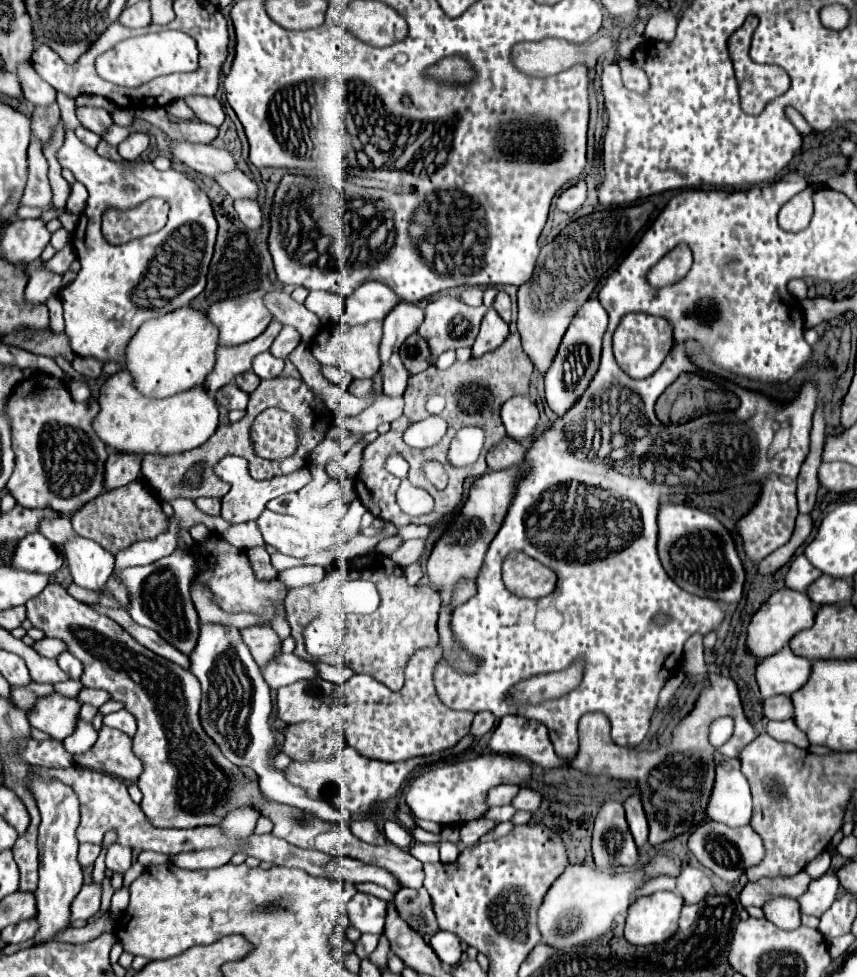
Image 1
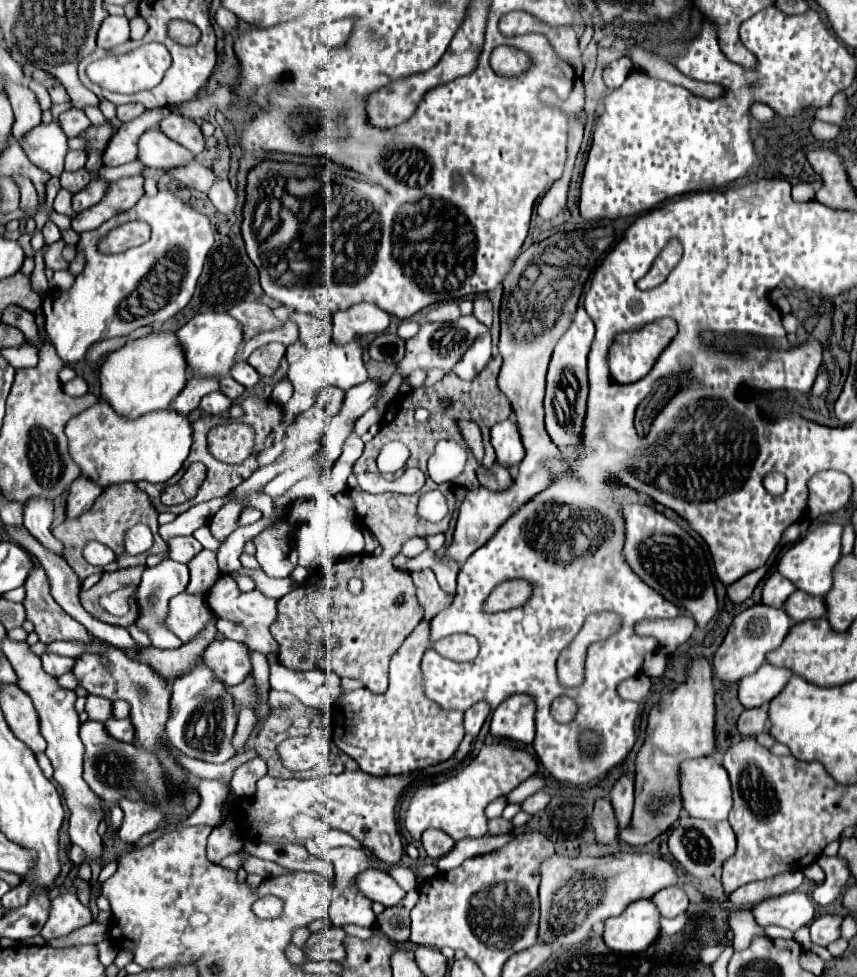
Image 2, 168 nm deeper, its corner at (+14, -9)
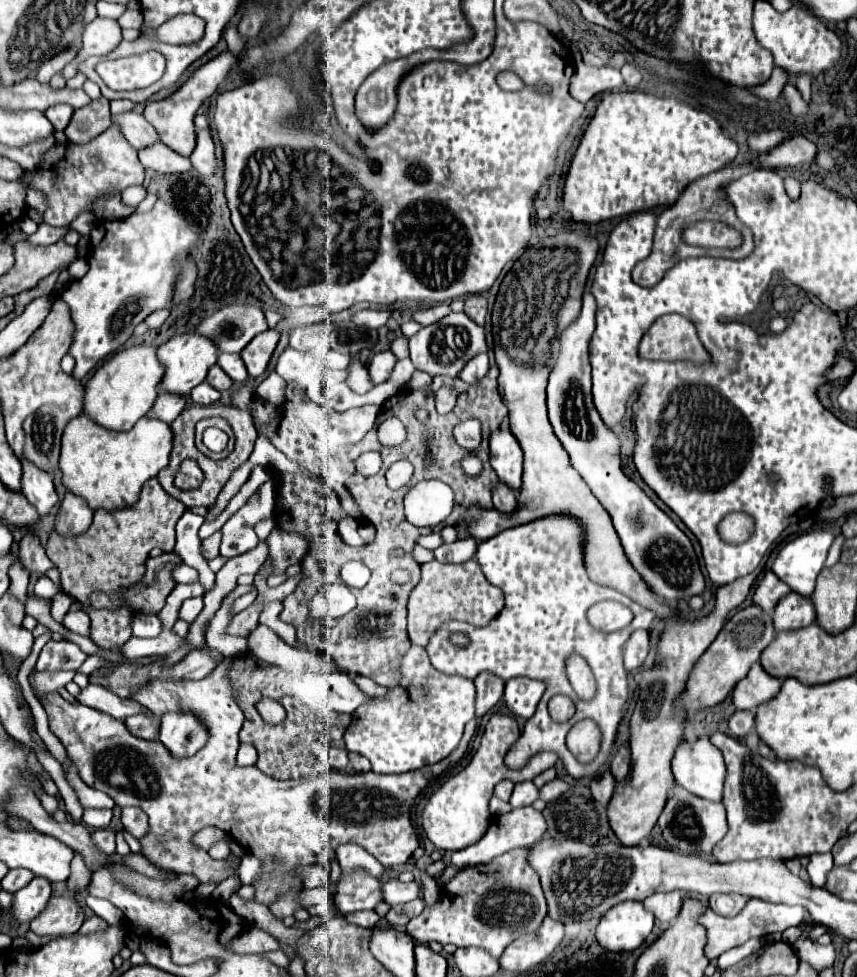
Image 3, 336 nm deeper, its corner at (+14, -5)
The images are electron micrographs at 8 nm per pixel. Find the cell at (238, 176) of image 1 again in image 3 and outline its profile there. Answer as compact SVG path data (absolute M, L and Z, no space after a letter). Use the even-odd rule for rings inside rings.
M154 143L146 149L140 149L140 161L146 169L154 169L156 173L186 173L192 169L190 159L174 153L170 147L162 143Z

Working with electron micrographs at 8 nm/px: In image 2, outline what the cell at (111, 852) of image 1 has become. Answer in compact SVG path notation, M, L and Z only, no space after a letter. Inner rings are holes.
M6 637L6 641L2 643L2 651L6 653L6 657L12 663L14 671L18 673L18 687L32 697L32 703L38 709L40 731L42 731L42 737L48 743L46 755L52 761L54 779L62 785L64 797L66 797L66 805L70 807L70 839L72 839L72 845L82 847L84 853L86 853L86 859L90 863L100 861L102 853L104 853L104 847L102 847L100 835L96 833L96 827L100 823L100 815L94 813L94 811L102 811L102 805L100 805L100 799L90 791L90 787L82 779L84 745L82 745L82 741L78 737L80 721L78 721L78 713L74 711L76 695L74 695L74 691L62 689L56 683L54 677L44 673L44 669L40 665L40 657L30 653L30 649L28 649L28 645L24 641L16 643L16 641L10 641Z

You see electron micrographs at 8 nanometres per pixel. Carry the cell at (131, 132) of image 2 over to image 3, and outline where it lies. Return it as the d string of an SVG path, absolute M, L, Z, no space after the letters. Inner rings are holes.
M108 127L104 133L88 143L56 143L46 153L42 153L36 169L30 171L28 187L38 189L46 197L44 223L54 227L68 227L80 213L92 211L92 205L100 197L120 195L130 185L142 185L144 167L138 161L138 153L128 141L118 133L118 129Z

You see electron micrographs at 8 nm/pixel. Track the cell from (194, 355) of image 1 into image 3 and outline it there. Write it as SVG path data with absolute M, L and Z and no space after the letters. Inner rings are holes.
M134 345L108 359L86 383L84 415L100 427L112 431L130 431L142 419L158 397L158 381L162 379L162 365L156 359L156 347Z

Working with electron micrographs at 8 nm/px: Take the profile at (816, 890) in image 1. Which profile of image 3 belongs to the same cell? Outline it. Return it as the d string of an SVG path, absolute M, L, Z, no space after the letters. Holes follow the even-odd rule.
M748 899L746 907L736 915L736 917L720 917L714 911L706 911L705 915L700 917L699 923L706 927L708 931L708 943L706 943L706 957L716 959L724 951L730 951L742 943L746 943L752 937L764 937L772 933L782 933L788 927L796 927L804 921L806 909L800 905L782 905L782 903L766 903L762 899Z

